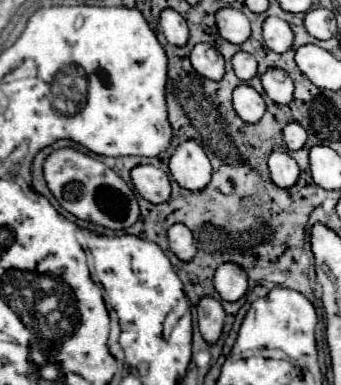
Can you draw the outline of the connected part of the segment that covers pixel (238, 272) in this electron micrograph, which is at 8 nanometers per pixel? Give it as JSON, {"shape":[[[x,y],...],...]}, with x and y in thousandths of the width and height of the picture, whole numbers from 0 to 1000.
{"shape":[[[666,681],[648,686],[630,706],[630,753],[642,769],[666,784],[695,784],[718,758],[724,758],[724,712],[707,691]]]}

